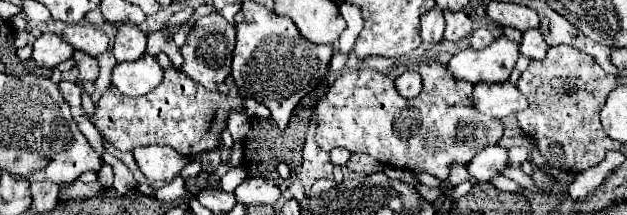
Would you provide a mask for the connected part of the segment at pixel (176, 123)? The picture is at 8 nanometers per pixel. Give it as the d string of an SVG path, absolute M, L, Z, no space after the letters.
M166 68L160 86L150 90L150 94L146 96L128 98L116 92L114 88L108 88L96 106L92 124L112 146L116 146L122 152L128 152L134 146L160 144L160 146L174 148L182 156L196 156L200 152L222 146L222 132L226 128L226 118L230 110L244 108L244 98L238 94L236 86L230 84L232 82L230 76L226 78L226 82L230 86L230 92L220 94L220 92L206 90L204 86L188 78L182 70Z

